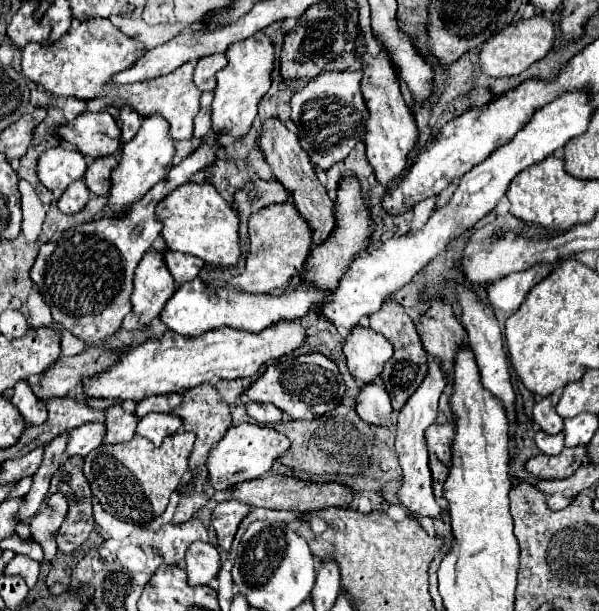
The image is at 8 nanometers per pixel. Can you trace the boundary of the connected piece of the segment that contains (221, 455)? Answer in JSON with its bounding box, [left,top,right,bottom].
[206,422,290,490]

